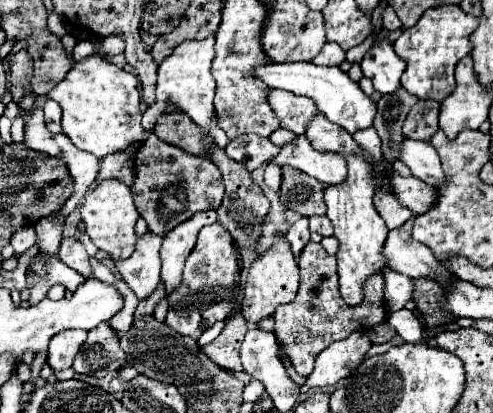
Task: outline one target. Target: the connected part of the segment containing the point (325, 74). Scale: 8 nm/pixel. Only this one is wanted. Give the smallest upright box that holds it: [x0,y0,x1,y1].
[256,62,376,134]

